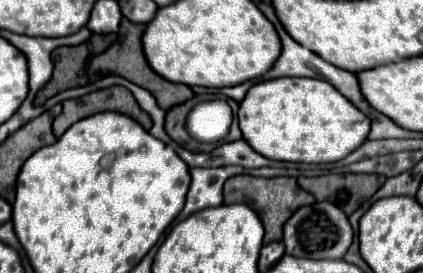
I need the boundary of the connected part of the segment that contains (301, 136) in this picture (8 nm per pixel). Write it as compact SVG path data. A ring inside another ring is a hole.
M276 78L248 90L238 108L242 138L254 152L270 160L324 164L356 150L370 132L370 120L324 80Z

